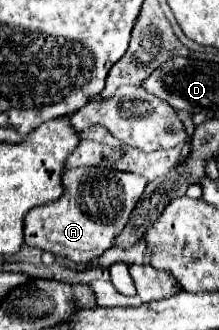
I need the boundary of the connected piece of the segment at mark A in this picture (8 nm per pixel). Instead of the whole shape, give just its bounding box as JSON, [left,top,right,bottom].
[25,167,147,263]

